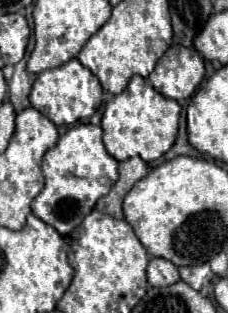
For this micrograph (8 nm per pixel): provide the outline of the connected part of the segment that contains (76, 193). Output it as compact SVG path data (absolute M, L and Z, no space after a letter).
M79 123L69 127L65 135L59 137L57 145L51 147L41 163L45 175L43 191L33 199L31 209L41 221L51 225L59 235L73 231L87 213L93 211L99 197L107 195L117 181L117 161L105 151L101 141L101 127L91 123Z

